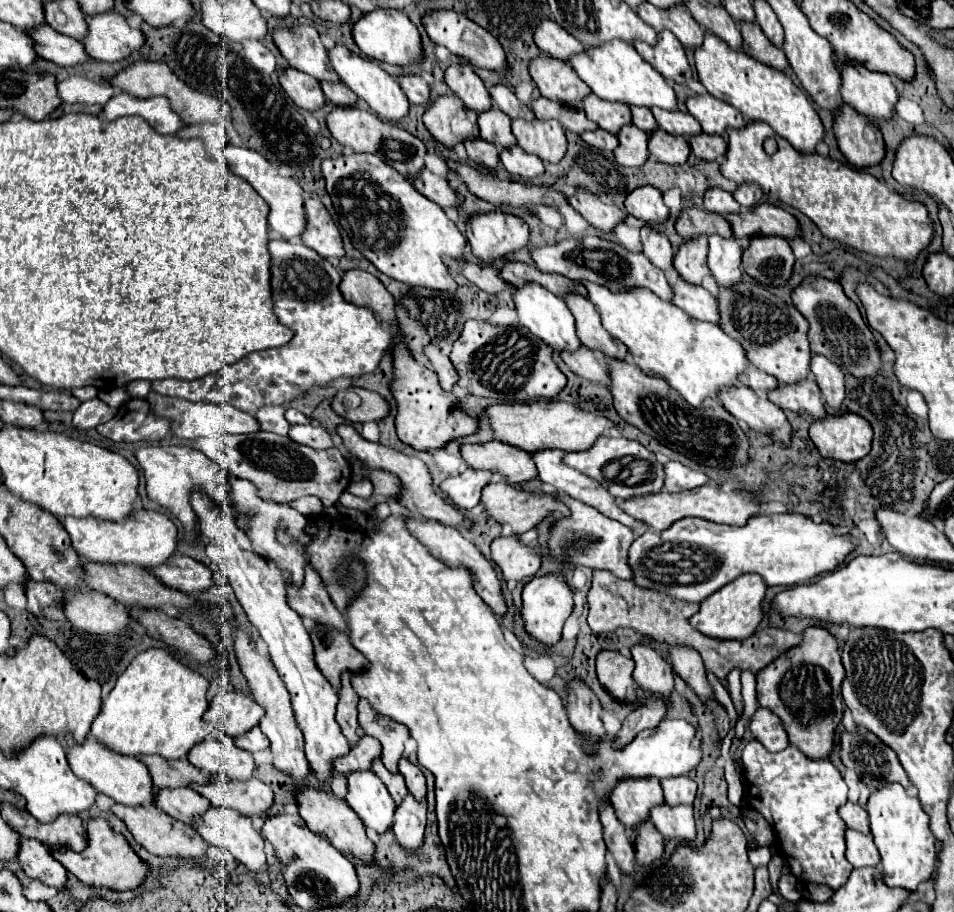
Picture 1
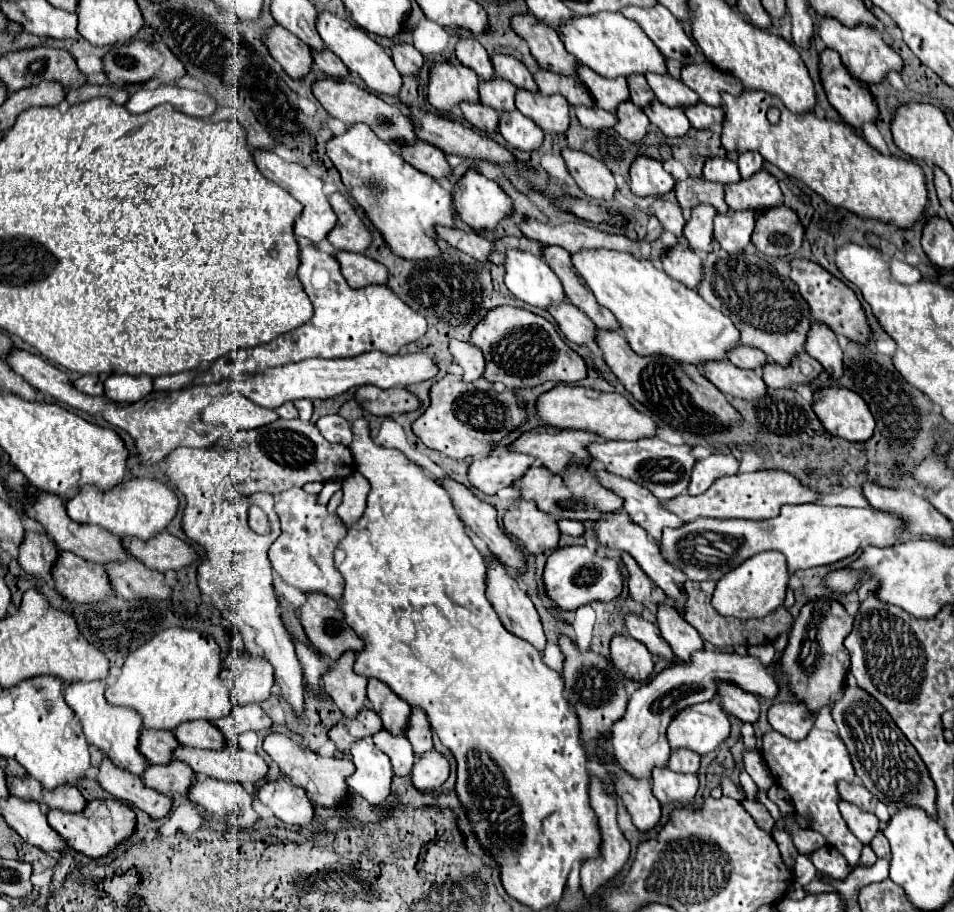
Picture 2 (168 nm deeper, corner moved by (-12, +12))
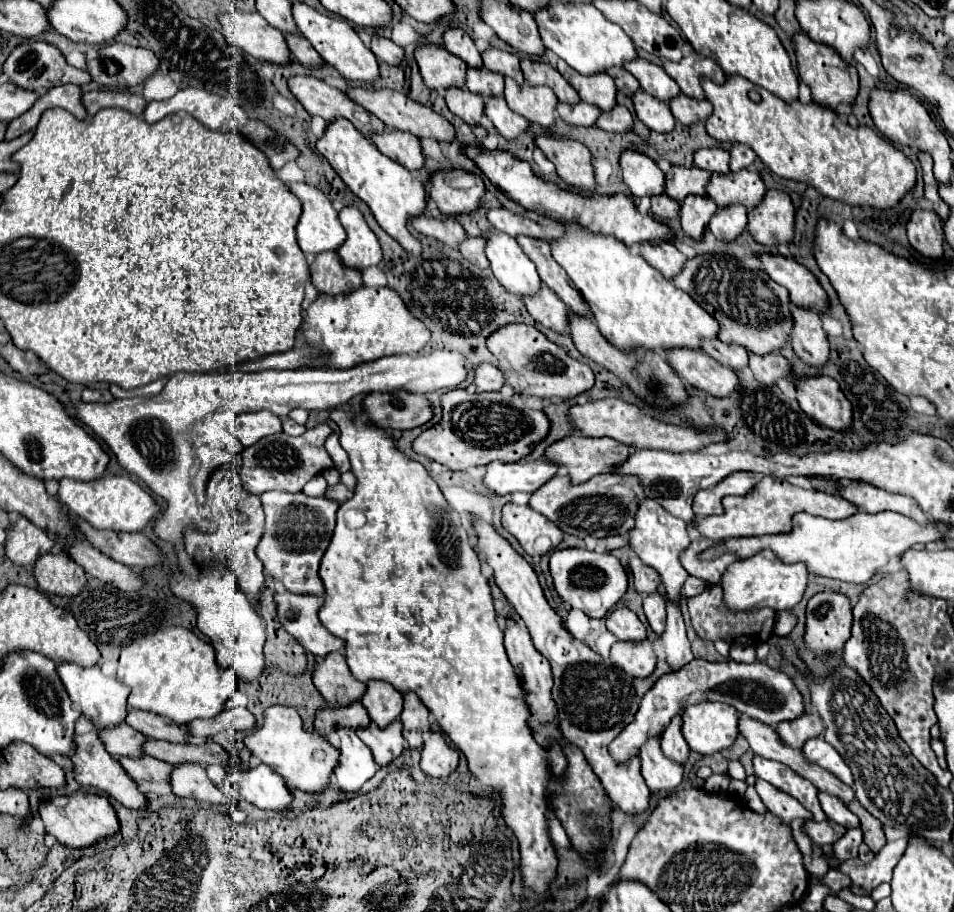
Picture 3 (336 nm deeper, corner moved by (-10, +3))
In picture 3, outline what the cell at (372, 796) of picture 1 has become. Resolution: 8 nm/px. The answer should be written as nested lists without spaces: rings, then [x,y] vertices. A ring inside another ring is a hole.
[[[338,727],[340,757],[334,769],[334,777],[344,791],[358,791],[370,777],[374,777],[378,765],[372,759],[370,749],[358,739],[354,729]]]

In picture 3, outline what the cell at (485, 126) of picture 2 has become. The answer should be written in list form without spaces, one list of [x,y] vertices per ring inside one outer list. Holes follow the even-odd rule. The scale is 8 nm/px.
[[[450,87],[446,89],[446,105],[448,109],[462,117],[470,125],[478,125],[480,117],[484,115],[484,99],[478,97],[478,93],[472,93],[466,87]]]

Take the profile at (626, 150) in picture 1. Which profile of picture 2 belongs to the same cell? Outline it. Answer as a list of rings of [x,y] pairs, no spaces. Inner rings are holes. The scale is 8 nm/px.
[[[630,100],[620,104],[618,108],[618,124],[616,124],[616,132],[632,142],[632,144],[638,144],[644,140],[644,136],[648,134],[648,128],[650,128],[650,120],[648,116],[642,112],[642,108],[636,108],[636,104],[632,104]]]

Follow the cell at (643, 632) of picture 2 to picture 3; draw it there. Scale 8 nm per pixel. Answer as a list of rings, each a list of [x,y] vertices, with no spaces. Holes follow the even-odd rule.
[[[626,607],[612,611],[610,617],[606,619],[606,627],[618,639],[628,639],[628,641],[630,639],[634,639],[634,641],[646,639],[646,627],[640,623],[636,613]]]

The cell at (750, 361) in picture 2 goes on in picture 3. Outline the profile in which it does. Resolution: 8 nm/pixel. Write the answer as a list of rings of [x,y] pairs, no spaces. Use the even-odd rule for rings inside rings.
[[[702,339],[700,349],[730,369],[744,369],[748,361],[748,351],[742,345],[728,345],[720,339]]]

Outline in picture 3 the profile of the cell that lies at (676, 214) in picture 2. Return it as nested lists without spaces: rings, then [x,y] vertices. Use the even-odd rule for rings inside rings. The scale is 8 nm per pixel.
[[[666,193],[652,197],[652,213],[656,217],[662,217],[662,219],[668,221],[668,219],[672,219],[672,217],[678,215],[678,209],[680,209],[680,203],[676,199],[668,197]]]

